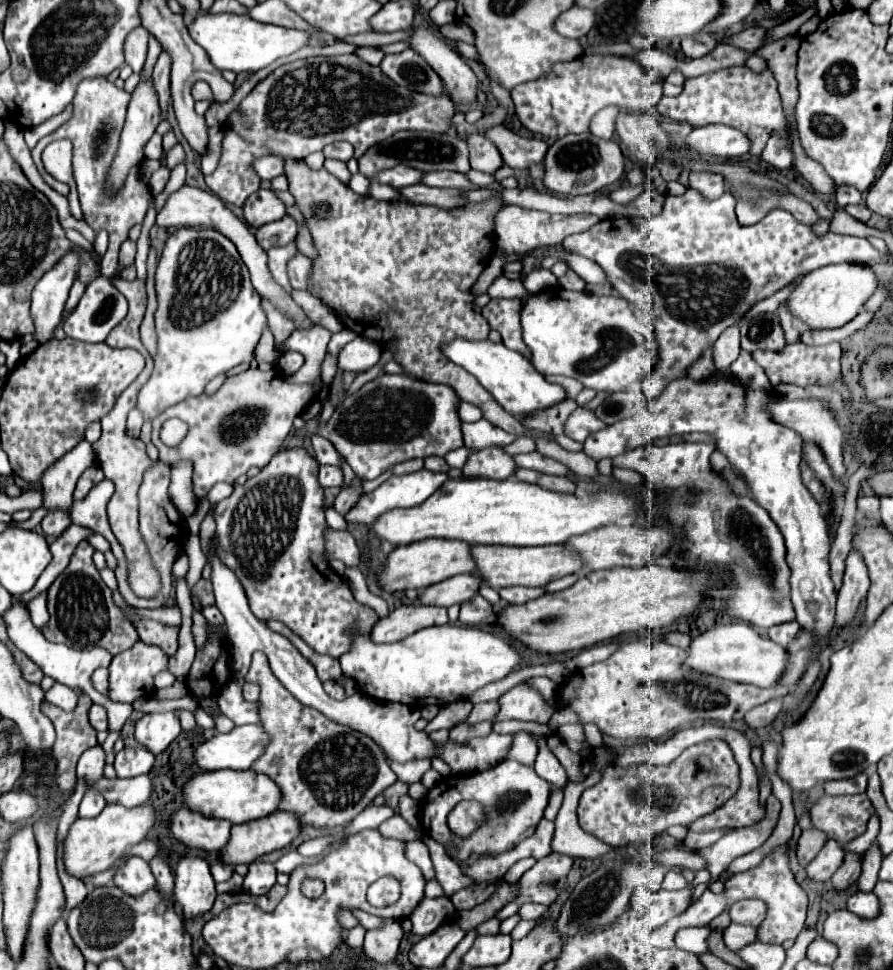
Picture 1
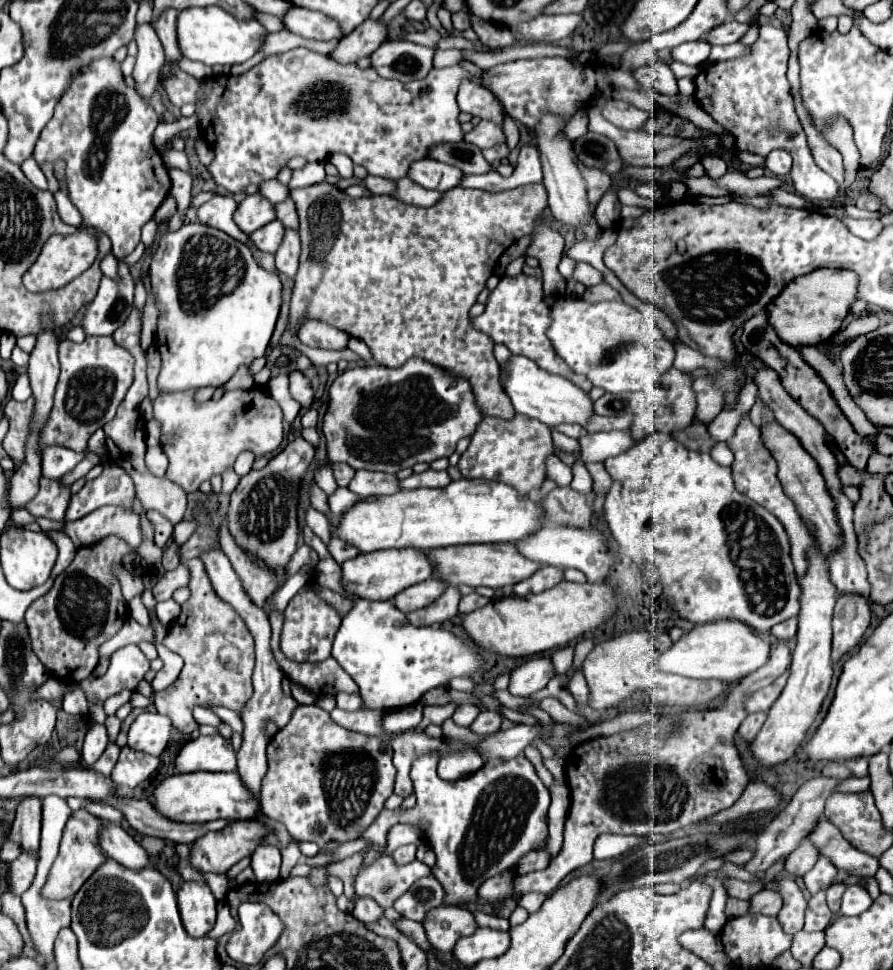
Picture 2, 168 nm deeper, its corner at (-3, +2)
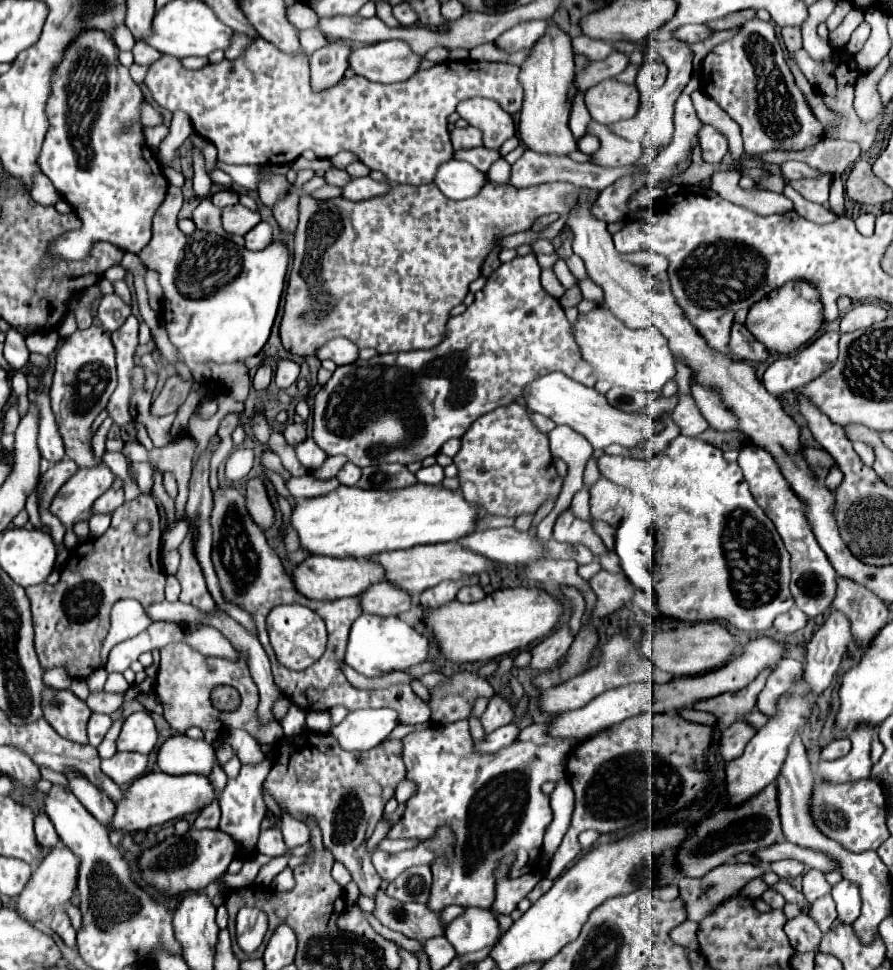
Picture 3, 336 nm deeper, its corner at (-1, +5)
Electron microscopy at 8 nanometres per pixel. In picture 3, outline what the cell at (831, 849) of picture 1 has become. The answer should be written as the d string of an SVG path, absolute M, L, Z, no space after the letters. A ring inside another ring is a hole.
M811 868L805 876L803 876L803 896L809 902L815 902L817 898L825 896L831 890L829 882L825 880L825 872Z

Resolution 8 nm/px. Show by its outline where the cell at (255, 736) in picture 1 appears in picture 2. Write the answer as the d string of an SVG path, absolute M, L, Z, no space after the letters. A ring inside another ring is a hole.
M201 735L183 745L175 757L175 769L177 773L235 771L235 751L221 735Z

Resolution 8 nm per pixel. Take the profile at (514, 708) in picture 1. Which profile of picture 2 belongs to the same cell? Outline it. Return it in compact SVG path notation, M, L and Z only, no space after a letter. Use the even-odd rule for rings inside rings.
M535 657L513 669L509 691L517 697L529 697L531 693L543 689L551 677L555 677L551 657Z

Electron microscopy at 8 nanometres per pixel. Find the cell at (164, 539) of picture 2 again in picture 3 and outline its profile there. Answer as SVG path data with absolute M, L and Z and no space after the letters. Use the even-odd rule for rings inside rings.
M141 494L137 500L125 502L119 510L115 510L109 530L99 540L83 542L71 552L67 566L61 572L61 578L55 586L49 586L45 582L31 586L27 588L27 596L31 600L35 650L41 666L45 670L63 666L71 678L87 678L101 664L99 650L101 650L103 638L109 632L109 614L113 604L121 598L135 596L135 598L145 598L145 608L147 608L165 598L165 574L161 570L161 524L159 524L159 512L157 512L155 500L147 494ZM139 518L151 520L151 532L145 538L139 538L133 532L133 526Z

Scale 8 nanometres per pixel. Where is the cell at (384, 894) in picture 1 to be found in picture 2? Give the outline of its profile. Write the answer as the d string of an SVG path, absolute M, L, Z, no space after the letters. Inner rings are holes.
M403 845L403 847L399 847L399 849L393 851L393 859L395 859L395 863L405 865L407 861L415 859L415 851L417 851L415 845Z

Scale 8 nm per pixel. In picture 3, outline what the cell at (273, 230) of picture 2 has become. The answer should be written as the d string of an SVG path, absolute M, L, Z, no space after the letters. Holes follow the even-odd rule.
M259 222L251 232L245 234L245 248L265 250L273 242L273 228L267 222Z

